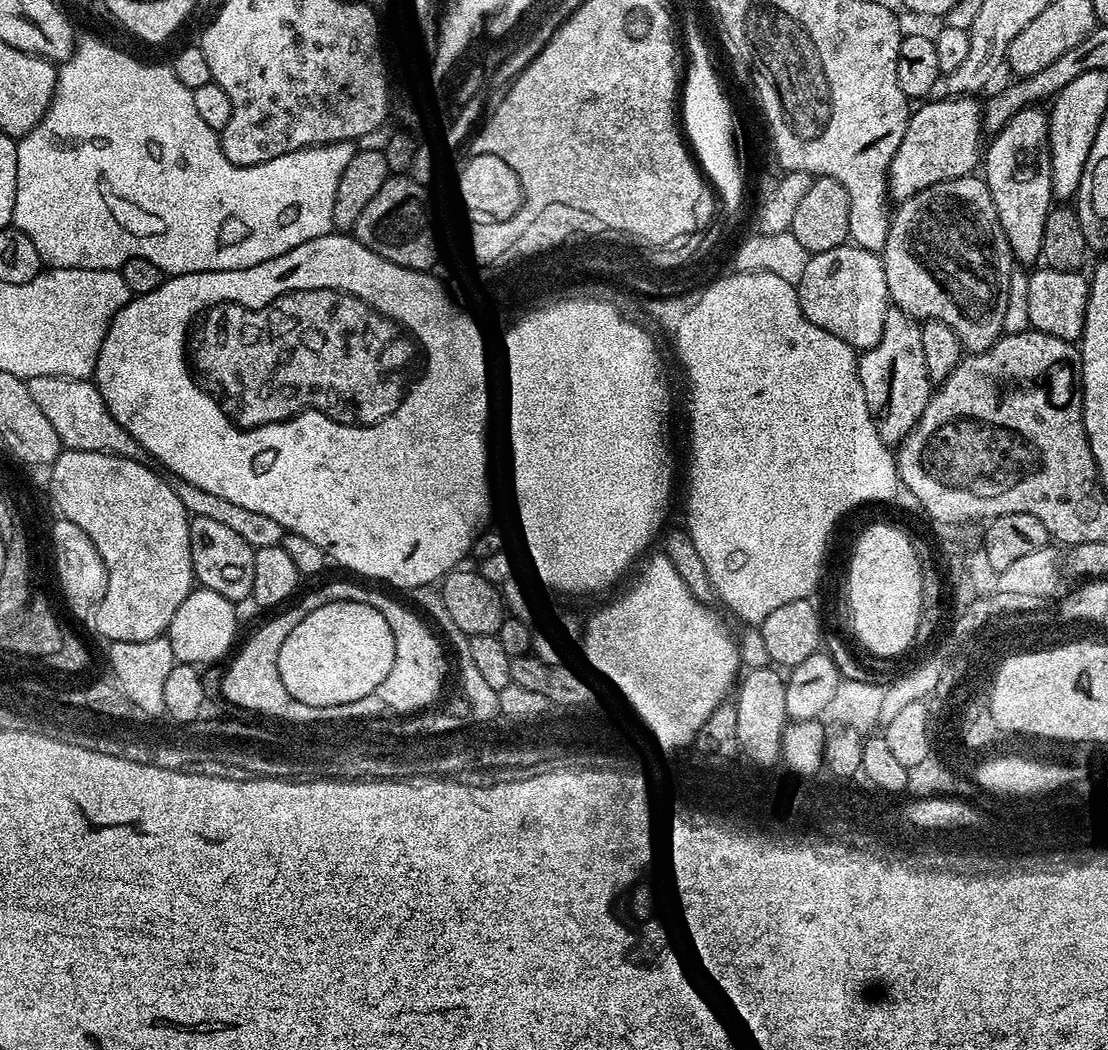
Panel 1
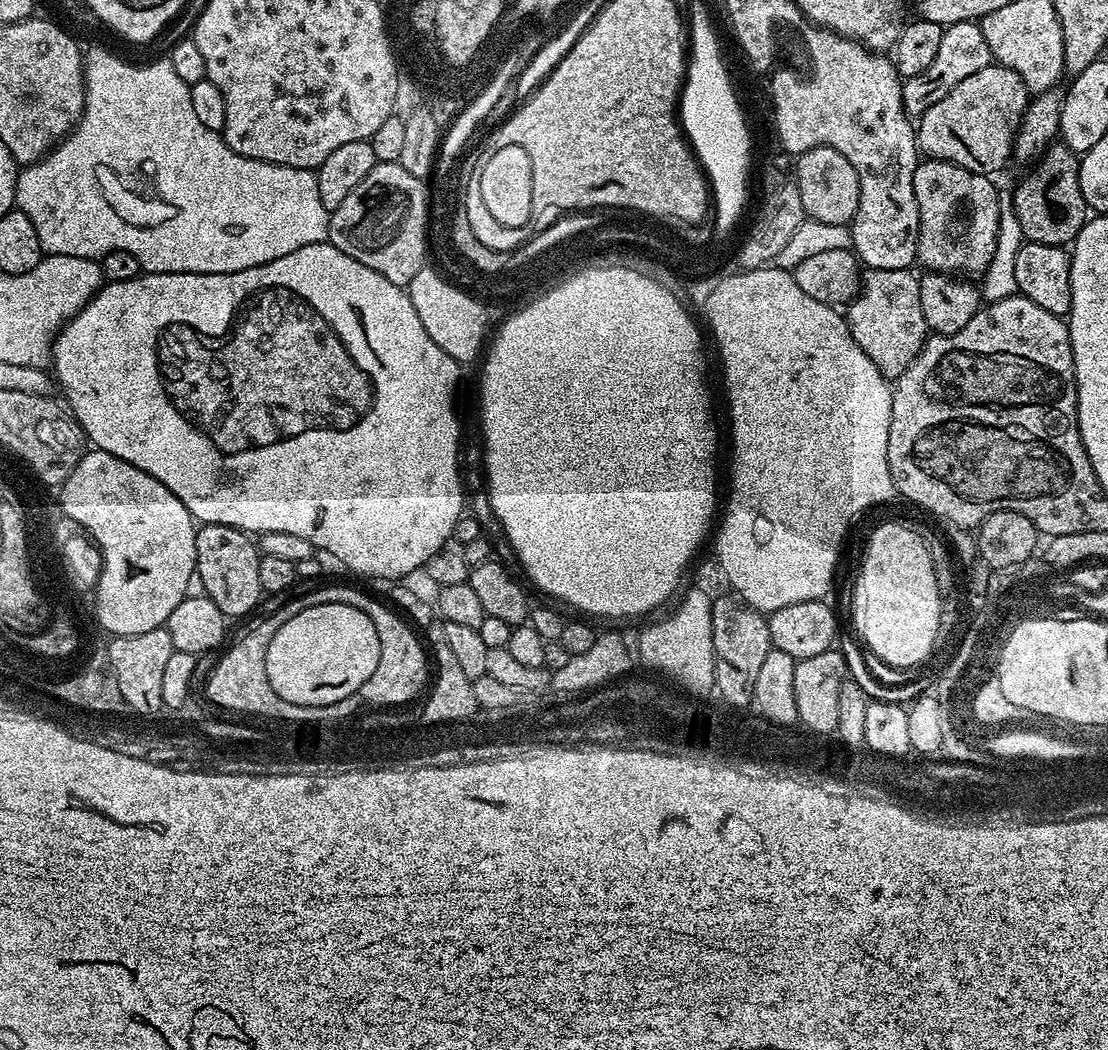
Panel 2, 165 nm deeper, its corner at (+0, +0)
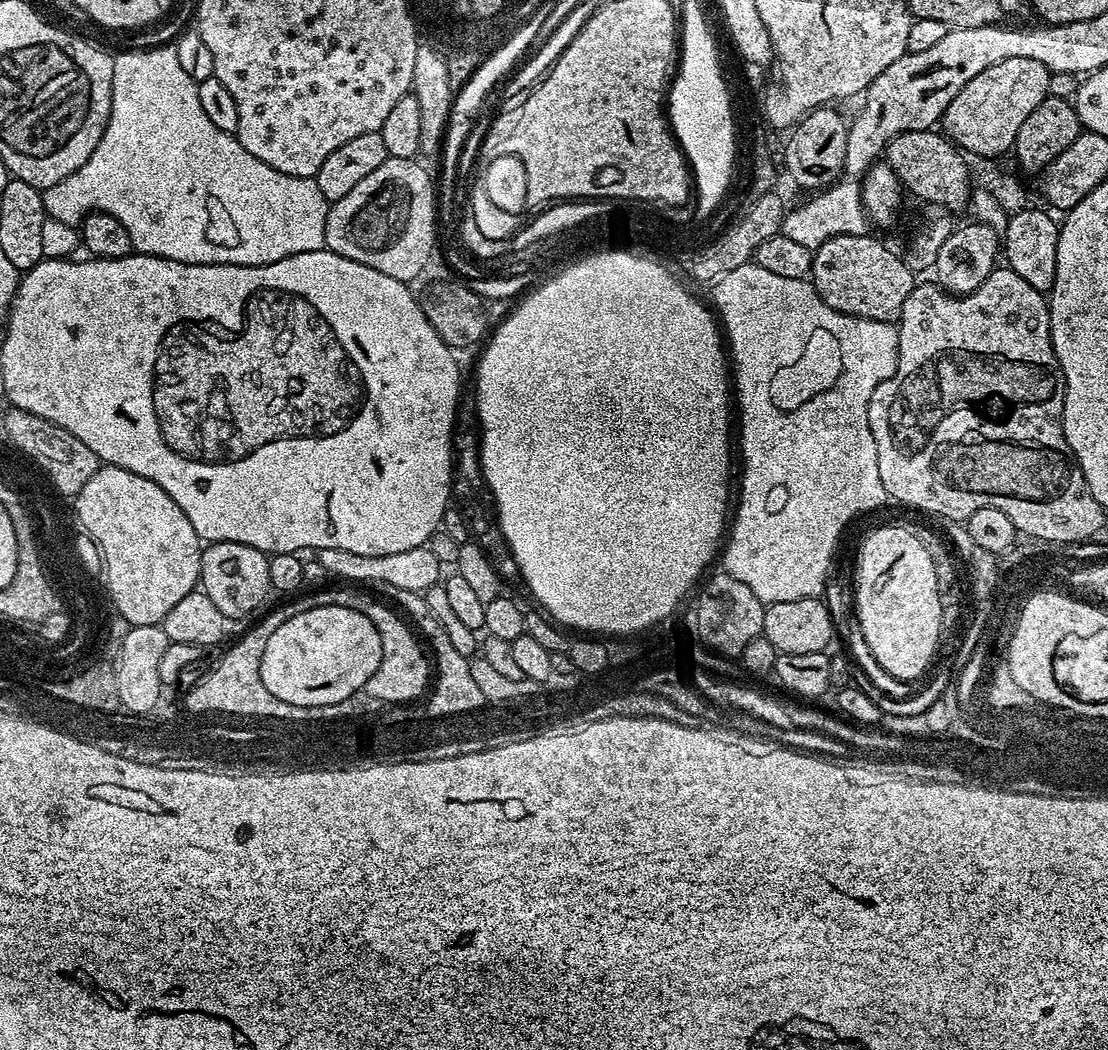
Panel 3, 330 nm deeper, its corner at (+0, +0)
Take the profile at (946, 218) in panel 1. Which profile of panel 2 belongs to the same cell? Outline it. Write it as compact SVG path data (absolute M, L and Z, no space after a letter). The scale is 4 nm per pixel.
M924 158L914 170L914 198L918 202L918 246L917 261L929 272L947 272L961 278L976 278L985 273L994 258L995 243L998 242L999 196L993 181L982 174L974 174L954 162Z

